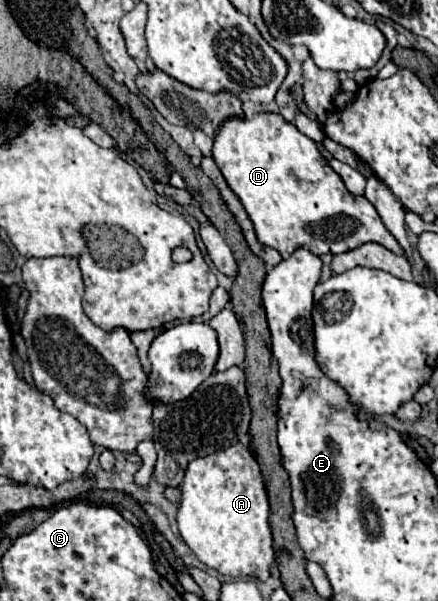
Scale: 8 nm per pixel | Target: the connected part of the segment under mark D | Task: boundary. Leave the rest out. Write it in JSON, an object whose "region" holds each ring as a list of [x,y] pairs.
{"region":[[[260,112],[254,118],[240,118],[240,116],[226,118],[214,136],[212,158],[218,164],[228,186],[244,204],[250,220],[254,222],[258,240],[278,250],[281,255],[291,255],[298,246],[304,246],[318,256],[328,252],[342,254],[362,244],[376,242],[392,250],[394,254],[404,256],[400,242],[382,224],[376,208],[364,196],[350,194],[342,178],[330,168],[328,160],[320,154],[316,142],[310,140],[306,134],[302,134],[294,124],[286,122],[280,114]]]}

